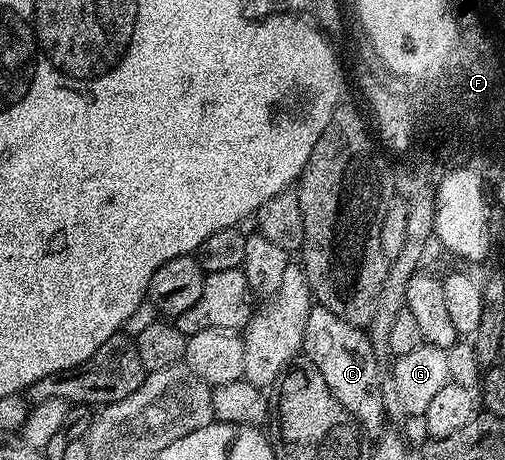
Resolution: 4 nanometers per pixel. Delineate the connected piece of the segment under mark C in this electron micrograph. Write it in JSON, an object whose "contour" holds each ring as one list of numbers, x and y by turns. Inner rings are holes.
{"contour":[[318,304,312,305,309,320,305,320,305,336,302,353,307,354,306,361,325,376,325,384,329,384,329,392,337,396,341,408,353,416,353,420,364,435,379,436,385,430,385,411,383,409,383,393,379,387,380,359,375,357,375,349,370,337,360,327,341,320,341,316,333,316,329,308]]}

